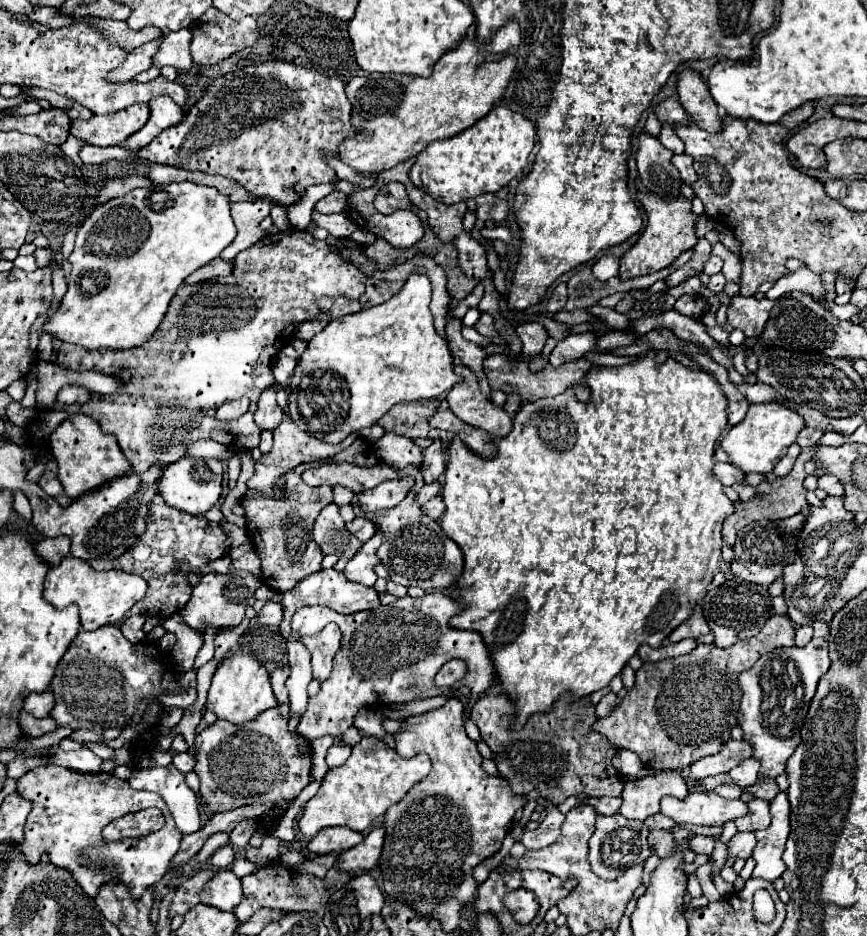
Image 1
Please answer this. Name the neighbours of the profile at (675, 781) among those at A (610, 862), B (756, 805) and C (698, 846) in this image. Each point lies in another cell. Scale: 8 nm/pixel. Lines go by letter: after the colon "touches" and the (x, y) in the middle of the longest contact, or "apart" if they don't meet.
A: touches (629, 818)
B: apart
C: apart

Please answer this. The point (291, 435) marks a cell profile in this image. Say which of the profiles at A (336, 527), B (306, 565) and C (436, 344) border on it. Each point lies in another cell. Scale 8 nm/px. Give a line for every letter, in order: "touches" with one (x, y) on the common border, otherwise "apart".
A: apart
B: touches (287, 472)
C: touches (317, 437)

